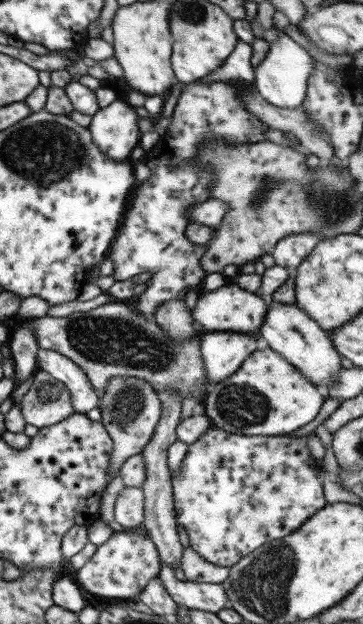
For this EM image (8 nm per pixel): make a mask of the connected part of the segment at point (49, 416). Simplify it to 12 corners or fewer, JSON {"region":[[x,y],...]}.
{"region":[[40,370],[20,403],[26,424],[48,427],[75,413],[71,394]]}

